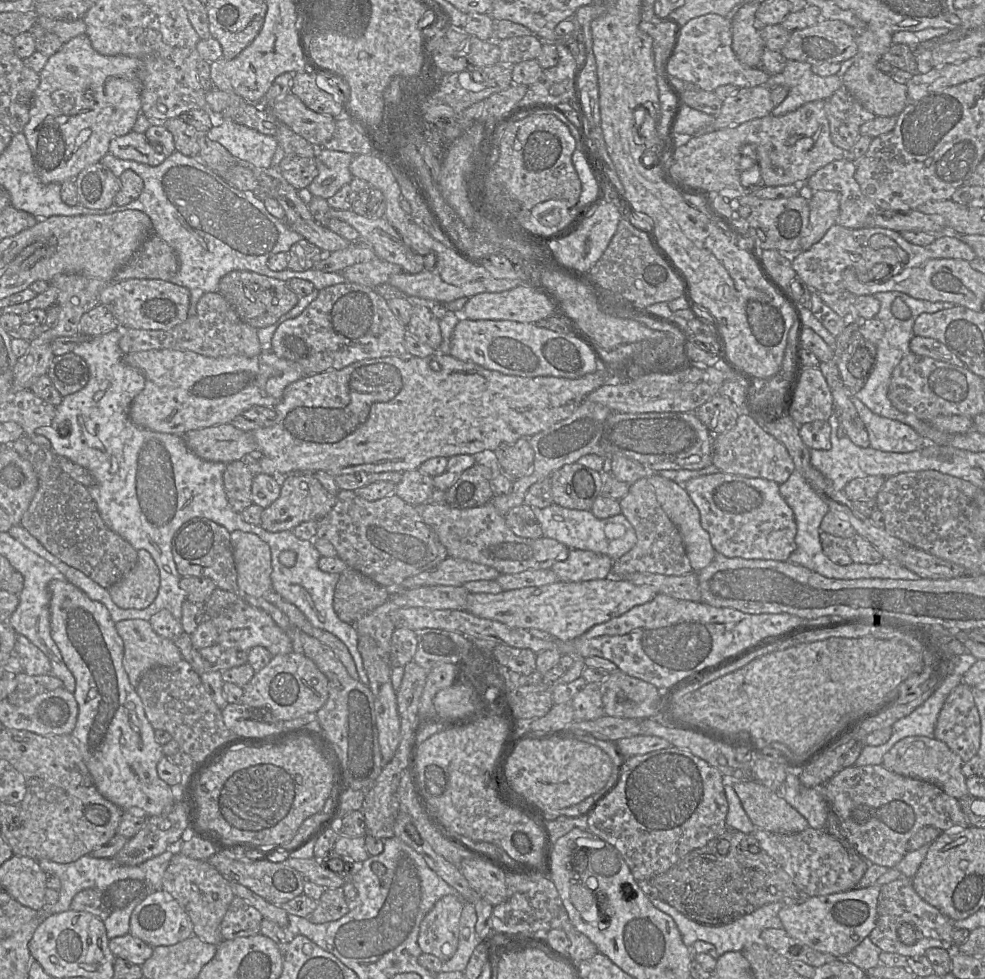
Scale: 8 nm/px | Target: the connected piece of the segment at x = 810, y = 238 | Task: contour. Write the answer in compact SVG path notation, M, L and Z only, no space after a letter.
M816 191L808 199L809 224L807 235L801 240L801 251L808 250L820 241L829 228L836 224L839 215L840 198L835 191Z

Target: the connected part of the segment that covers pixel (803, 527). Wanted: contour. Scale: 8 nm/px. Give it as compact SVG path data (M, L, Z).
M794 470L788 480L779 486L780 493L794 513L797 524L795 537L796 549L791 553L788 562L804 566L822 576L832 579L853 580L853 579L920 579L916 573L902 566L900 563L882 561L878 564L851 563L849 565L838 565L833 563L823 552L820 542L820 524L823 517L830 511L829 506L807 483L798 470Z

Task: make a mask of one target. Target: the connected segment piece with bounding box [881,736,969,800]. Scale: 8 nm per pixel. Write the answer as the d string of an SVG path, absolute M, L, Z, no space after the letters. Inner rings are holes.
M910 736L898 741L885 753L881 765L896 774L934 784L949 796L959 800L969 795L967 778L962 773L963 763L944 742L925 736Z

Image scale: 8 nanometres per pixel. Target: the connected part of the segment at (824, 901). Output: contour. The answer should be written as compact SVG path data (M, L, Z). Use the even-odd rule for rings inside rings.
M875 884L826 896L813 896L804 903L788 905L779 912L779 918L783 929L791 937L815 950L844 958L875 928L880 891L881 886Z

